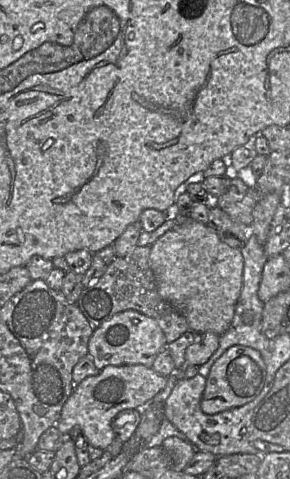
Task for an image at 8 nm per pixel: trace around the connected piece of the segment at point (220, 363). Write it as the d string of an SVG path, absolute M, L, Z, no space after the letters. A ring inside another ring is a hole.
M242 345L226 350L213 364L206 379L201 409L207 415L240 407L255 399L266 380L266 365L259 351Z

